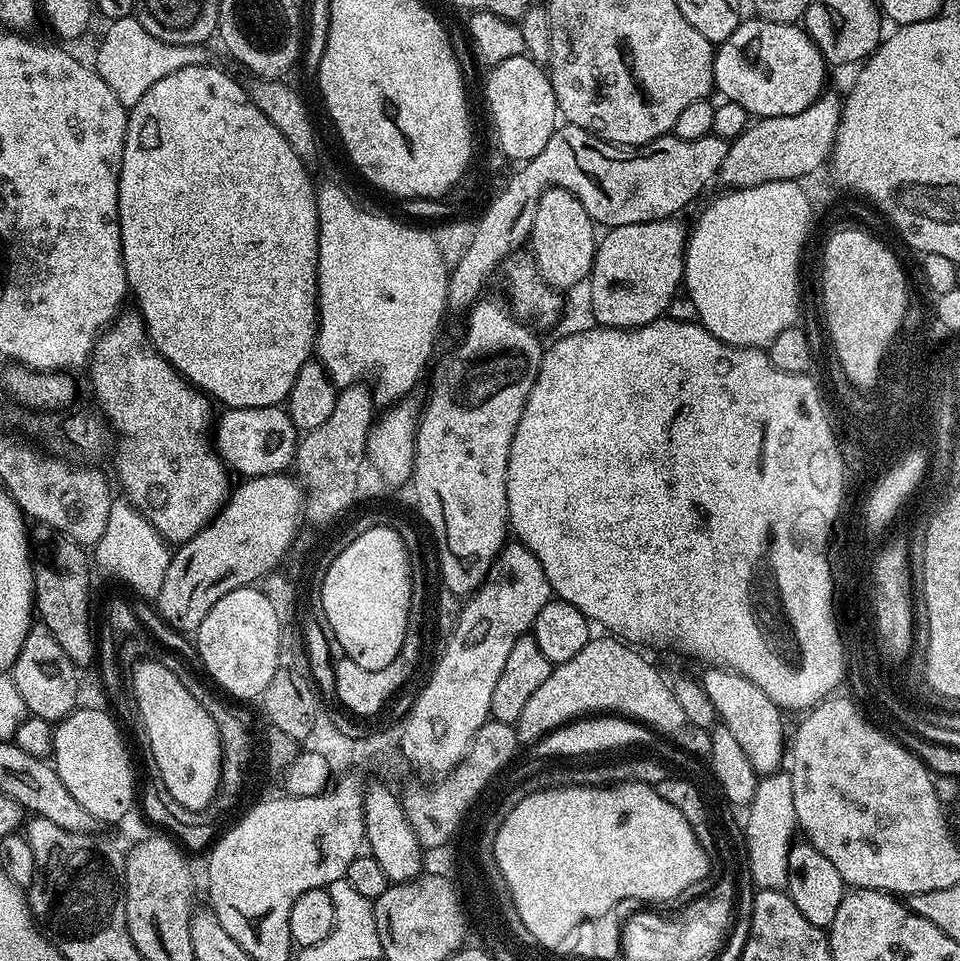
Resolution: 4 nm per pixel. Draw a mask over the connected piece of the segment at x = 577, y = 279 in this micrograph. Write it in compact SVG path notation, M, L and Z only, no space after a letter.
M547 188L538 202L538 214L534 214L530 237L530 255L536 261L536 271L541 278L557 290L572 288L583 280L585 283L592 275L597 243L597 225L590 214L586 214L582 202L566 190Z

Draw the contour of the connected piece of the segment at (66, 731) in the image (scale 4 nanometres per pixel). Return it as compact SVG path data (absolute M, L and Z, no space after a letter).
M77 707L75 712L55 725L51 759L58 778L62 778L62 786L66 786L70 794L74 794L74 799L85 810L90 810L93 821L105 820L112 826L124 813L134 808L132 799L135 796L137 799L138 786L136 790L136 780L132 777L132 760L120 737L121 725L109 716L100 708Z

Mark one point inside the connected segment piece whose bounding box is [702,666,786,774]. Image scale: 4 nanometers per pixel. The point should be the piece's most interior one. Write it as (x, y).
(742, 708)

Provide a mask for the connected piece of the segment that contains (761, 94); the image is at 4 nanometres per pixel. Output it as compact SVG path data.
M759 18L741 19L738 30L730 34L715 49L712 57L712 83L724 100L733 100L748 112L749 117L789 116L802 114L825 91L824 68L826 61L820 48L812 41L799 23L774 24Z

